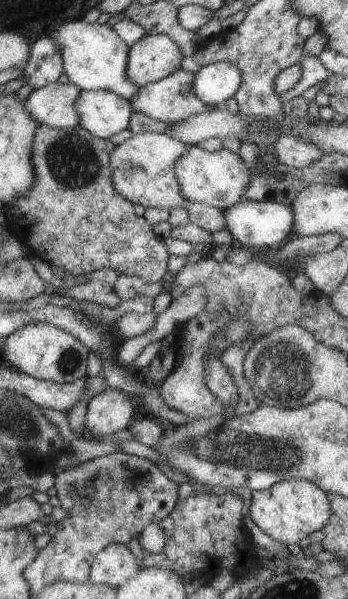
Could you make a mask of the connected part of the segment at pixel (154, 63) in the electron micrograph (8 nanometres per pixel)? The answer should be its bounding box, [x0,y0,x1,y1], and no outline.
[126,34,184,87]

